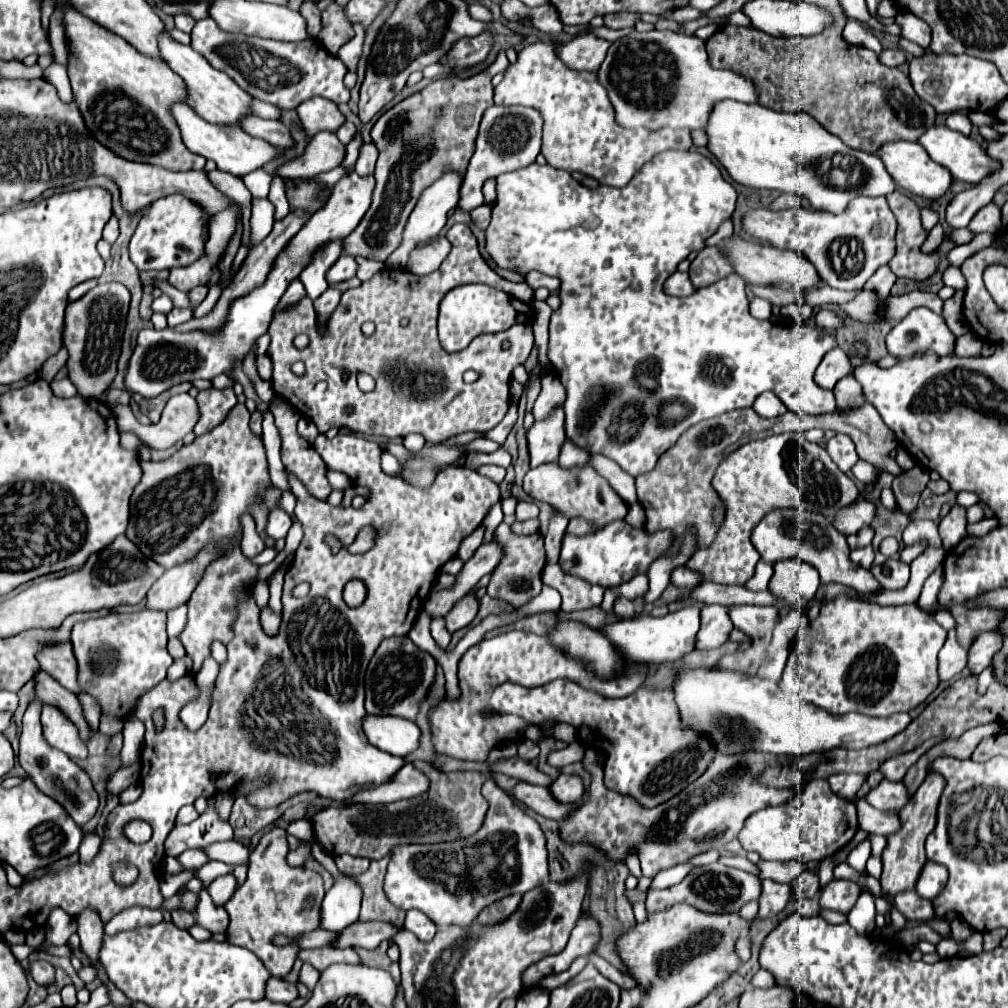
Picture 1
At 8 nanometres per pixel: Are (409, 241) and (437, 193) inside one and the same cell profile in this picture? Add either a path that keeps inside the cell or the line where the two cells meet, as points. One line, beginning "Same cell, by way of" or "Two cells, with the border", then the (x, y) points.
Same cell, by way of (426, 216)

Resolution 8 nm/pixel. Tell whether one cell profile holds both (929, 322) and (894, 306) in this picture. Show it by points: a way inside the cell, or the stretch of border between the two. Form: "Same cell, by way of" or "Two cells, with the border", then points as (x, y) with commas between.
Two cells, with the border (891, 325), (901, 322), (913, 309), (918, 309), (919, 307), (929, 308), (941, 316)

